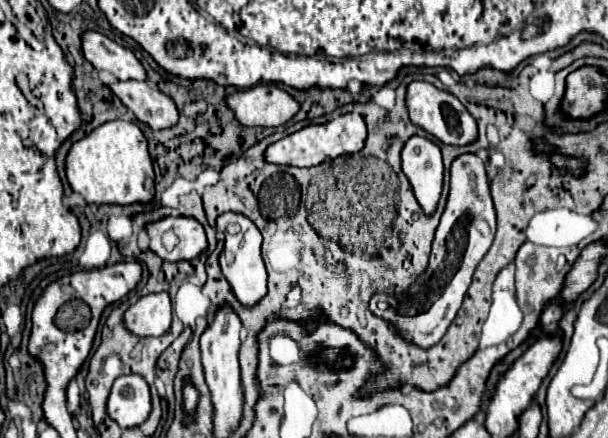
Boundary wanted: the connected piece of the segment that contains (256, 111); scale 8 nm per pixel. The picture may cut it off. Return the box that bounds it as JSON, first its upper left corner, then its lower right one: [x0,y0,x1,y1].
[226,85,300,127]

